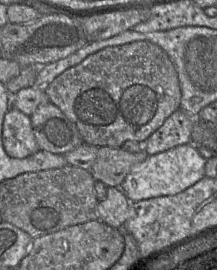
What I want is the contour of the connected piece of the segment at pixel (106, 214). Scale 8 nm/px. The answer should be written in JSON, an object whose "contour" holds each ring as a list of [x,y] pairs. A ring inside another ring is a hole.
{"contour":[[[107,187],[104,199],[96,206],[97,219],[106,225],[121,229],[129,217],[130,201],[120,187]]]}

